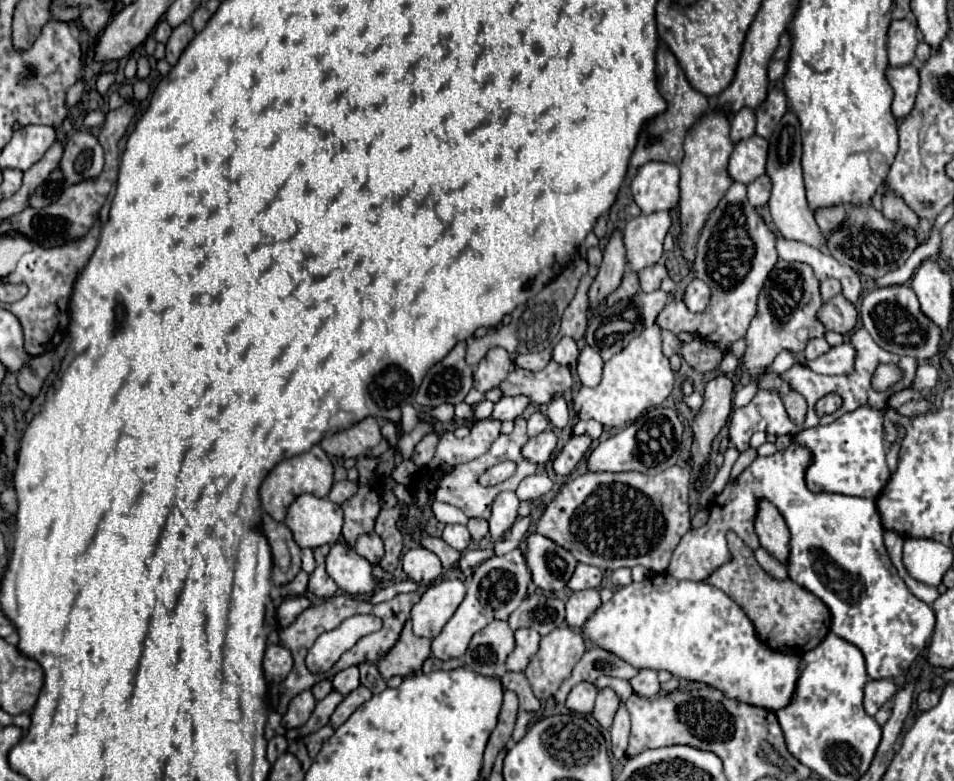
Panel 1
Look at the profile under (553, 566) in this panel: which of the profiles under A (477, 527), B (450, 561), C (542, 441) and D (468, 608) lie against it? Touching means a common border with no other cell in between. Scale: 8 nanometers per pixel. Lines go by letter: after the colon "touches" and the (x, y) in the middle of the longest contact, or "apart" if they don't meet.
A: apart
B: apart
C: apart
D: touches (527, 564)

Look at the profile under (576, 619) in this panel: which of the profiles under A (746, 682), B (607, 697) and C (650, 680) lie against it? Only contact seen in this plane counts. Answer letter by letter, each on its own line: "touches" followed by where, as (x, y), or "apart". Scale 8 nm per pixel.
A: touches (590, 615)
B: apart
C: apart

